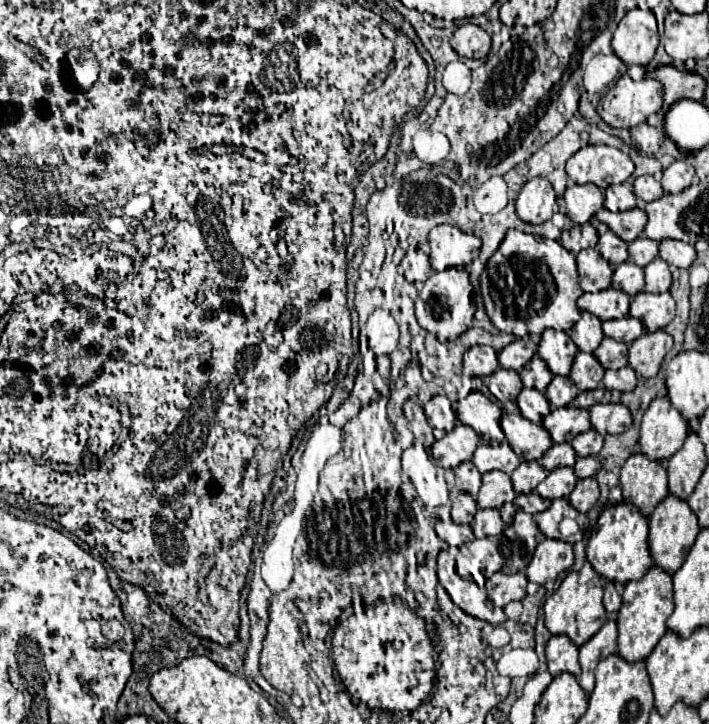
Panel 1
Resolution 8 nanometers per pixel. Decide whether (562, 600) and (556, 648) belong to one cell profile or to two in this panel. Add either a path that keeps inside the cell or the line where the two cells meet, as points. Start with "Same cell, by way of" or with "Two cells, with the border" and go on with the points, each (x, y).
Two cells, with the border (552, 635), (565, 634), (566, 636), (570, 637), (570, 640), (573, 641), (575, 645), (580, 646)

